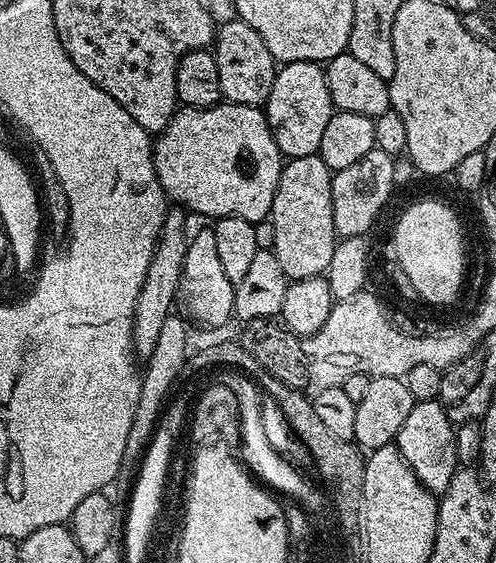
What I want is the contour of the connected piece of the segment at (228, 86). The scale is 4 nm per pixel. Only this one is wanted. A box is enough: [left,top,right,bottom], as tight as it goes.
[211,18,278,106]

